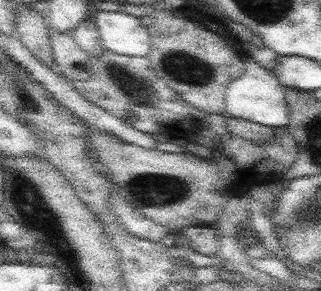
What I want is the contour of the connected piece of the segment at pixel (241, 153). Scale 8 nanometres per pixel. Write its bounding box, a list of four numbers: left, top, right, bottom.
[88,124,298,234]

